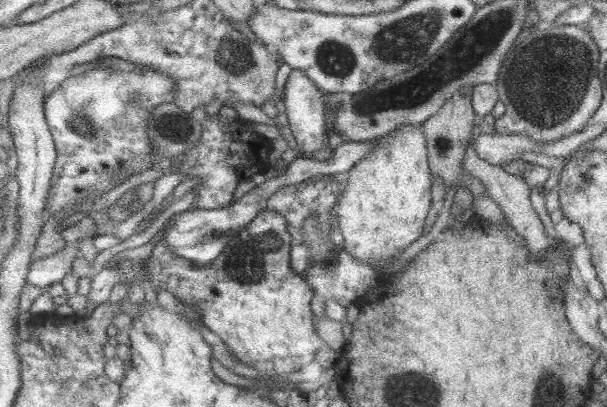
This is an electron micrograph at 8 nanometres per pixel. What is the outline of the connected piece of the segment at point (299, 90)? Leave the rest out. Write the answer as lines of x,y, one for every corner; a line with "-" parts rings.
294,69
286,85
284,105
289,119
290,130
295,138
302,157
311,158
315,151
323,150
325,137
328,134
325,129
327,113
325,111
325,91
321,90
302,69

